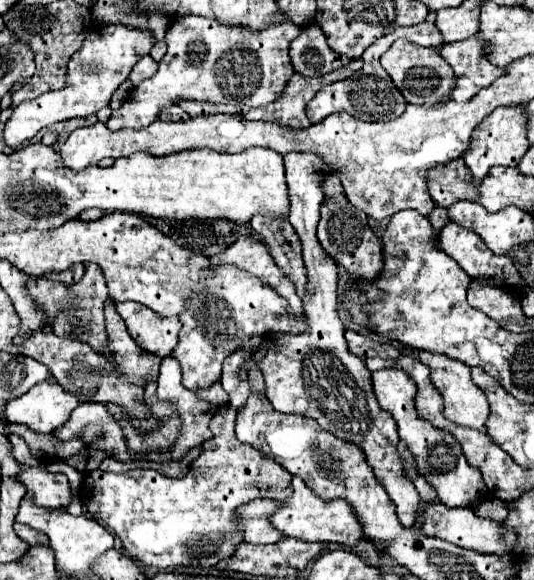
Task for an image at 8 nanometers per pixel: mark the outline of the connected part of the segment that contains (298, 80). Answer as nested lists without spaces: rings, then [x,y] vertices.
[[[353,59],[349,65],[343,65],[343,67],[335,69],[333,73],[319,75],[319,77],[305,77],[301,73],[293,73],[279,99],[275,99],[273,103],[269,103],[265,107],[249,109],[245,117],[273,121],[273,123],[277,123],[281,127],[289,127],[289,129],[307,129],[309,119],[305,117],[305,105],[307,105],[307,101],[311,101],[313,93],[317,93],[323,85],[327,85],[331,81],[347,79],[351,73],[361,69],[361,65],[363,65],[361,59]]]

